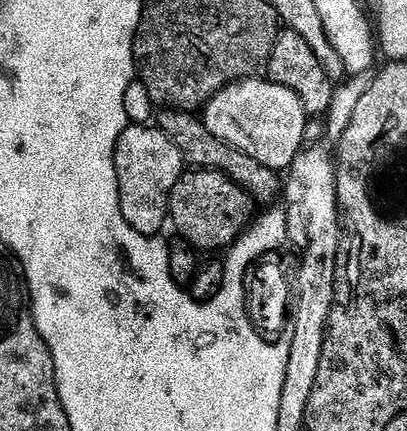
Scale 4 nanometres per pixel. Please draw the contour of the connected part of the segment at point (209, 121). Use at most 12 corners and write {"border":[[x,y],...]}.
{"border":[[264,77],[223,87],[206,129],[277,173],[306,143],[302,101]]}

